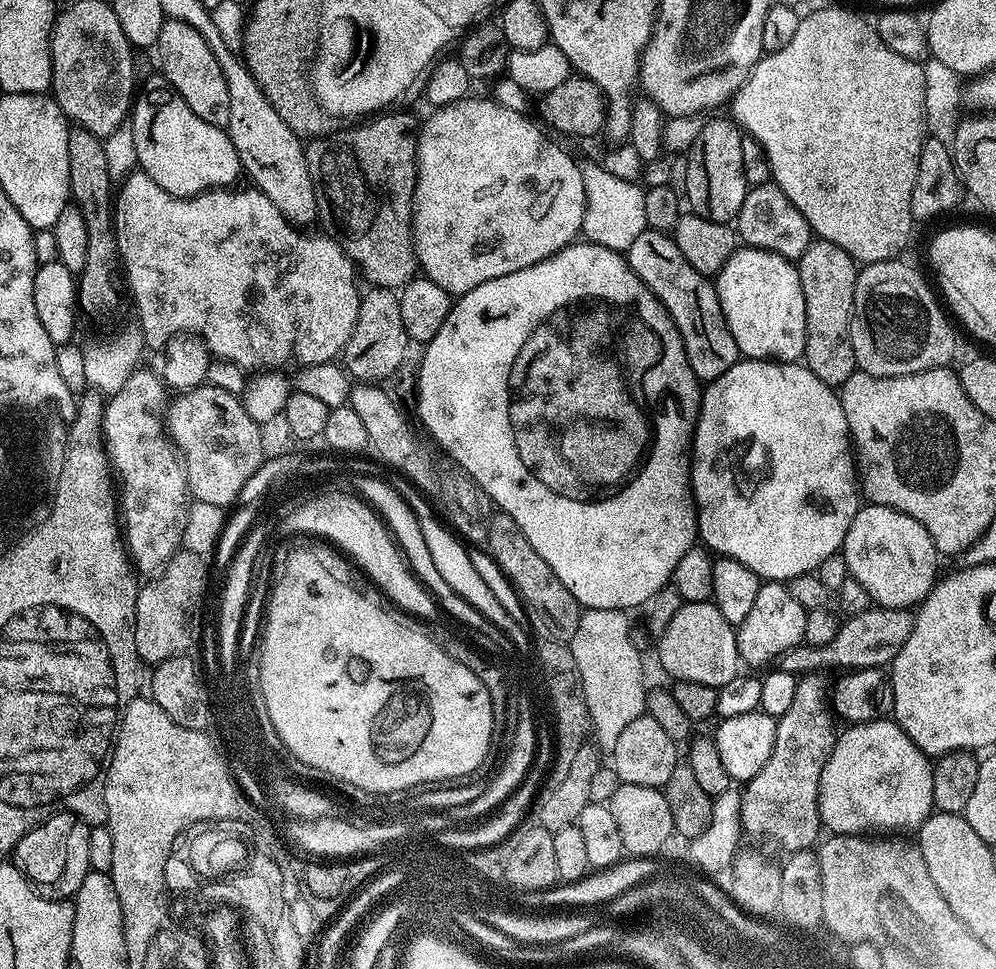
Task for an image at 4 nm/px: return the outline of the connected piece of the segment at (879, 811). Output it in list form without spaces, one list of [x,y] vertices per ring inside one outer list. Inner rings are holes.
[[[895,719],[848,724],[845,729],[840,737],[835,737],[832,753],[822,770],[817,798],[821,825],[829,833],[842,836],[892,834],[895,828],[900,831],[897,833],[908,834],[904,832],[919,829],[934,811],[933,761],[900,729]]]

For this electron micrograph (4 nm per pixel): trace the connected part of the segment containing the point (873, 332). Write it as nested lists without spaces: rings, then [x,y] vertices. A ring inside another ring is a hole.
[[[897,258],[865,264],[856,274],[852,321],[848,333],[857,369],[871,376],[909,376],[931,368],[947,368],[952,364],[951,355],[958,339],[958,333],[952,329],[953,321],[946,315],[941,301],[932,297],[927,282],[902,261]]]

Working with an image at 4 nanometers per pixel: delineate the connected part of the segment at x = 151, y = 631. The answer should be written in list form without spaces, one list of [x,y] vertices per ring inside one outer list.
[[[180,550],[151,577],[148,585],[141,587],[136,594],[136,613],[134,614],[134,646],[145,665],[155,666],[172,658],[173,653],[181,653],[192,637],[202,631],[200,611],[204,608],[204,595],[208,592],[208,564],[203,555]]]

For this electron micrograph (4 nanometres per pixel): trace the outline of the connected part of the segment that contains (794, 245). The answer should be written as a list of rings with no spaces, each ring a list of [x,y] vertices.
[[[775,182],[749,187],[736,215],[734,227],[741,245],[761,248],[793,262],[799,261],[800,255],[811,246],[814,239],[812,227],[806,218],[802,218],[802,210],[798,210],[798,206],[794,206],[794,202],[782,194]]]

